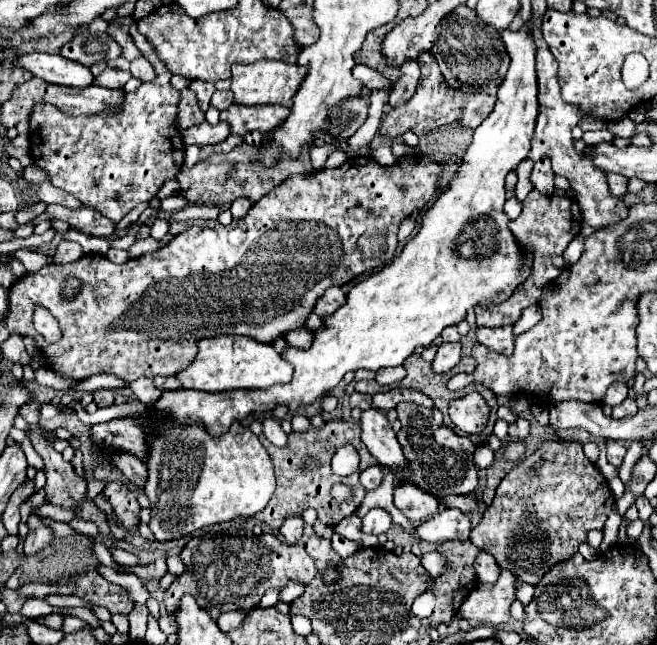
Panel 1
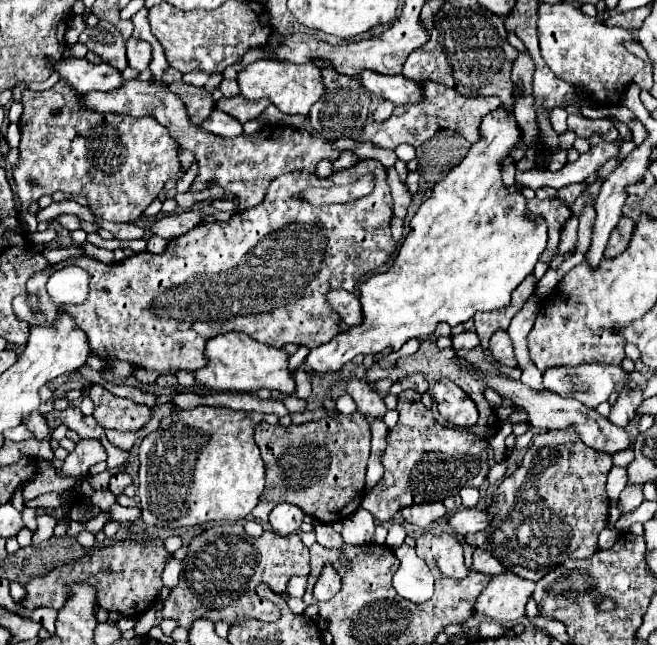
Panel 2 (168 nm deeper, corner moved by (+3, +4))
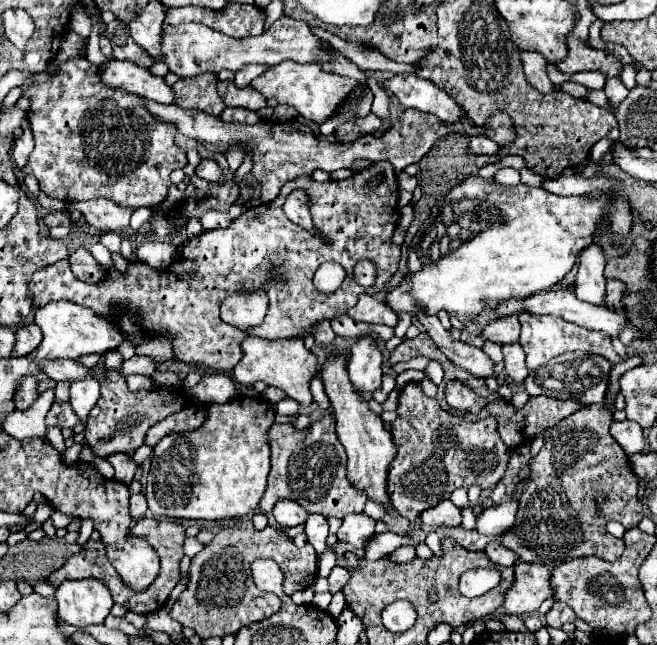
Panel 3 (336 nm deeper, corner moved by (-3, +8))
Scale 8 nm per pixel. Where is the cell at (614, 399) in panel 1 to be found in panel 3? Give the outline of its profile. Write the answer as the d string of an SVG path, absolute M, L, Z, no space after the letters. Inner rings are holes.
M568 351L568 353L554 357L546 365L542 365L540 369L530 371L528 379L524 381L524 387L532 397L546 395L552 399L574 399L574 401L580 401L586 405L602 403L606 387L608 387L610 367L612 367L610 361L606 361L600 355L584 353L584 351Z

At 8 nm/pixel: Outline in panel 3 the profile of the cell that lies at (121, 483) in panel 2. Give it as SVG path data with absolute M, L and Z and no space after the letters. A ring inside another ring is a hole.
M116 453L116 455L110 455L106 461L108 461L108 463L114 467L114 471L116 471L114 479L130 485L130 481L134 479L136 467L138 467L138 465L132 461L132 457L130 457L130 455L124 455L124 453Z

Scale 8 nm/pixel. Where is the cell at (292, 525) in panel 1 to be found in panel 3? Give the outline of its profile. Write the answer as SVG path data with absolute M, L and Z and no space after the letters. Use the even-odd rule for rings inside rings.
M282 499L274 505L274 517L278 521L280 527L288 529L288 527L296 527L296 525L302 525L308 517L308 513L304 511L304 507L296 505L296 501L288 501L288 499Z

